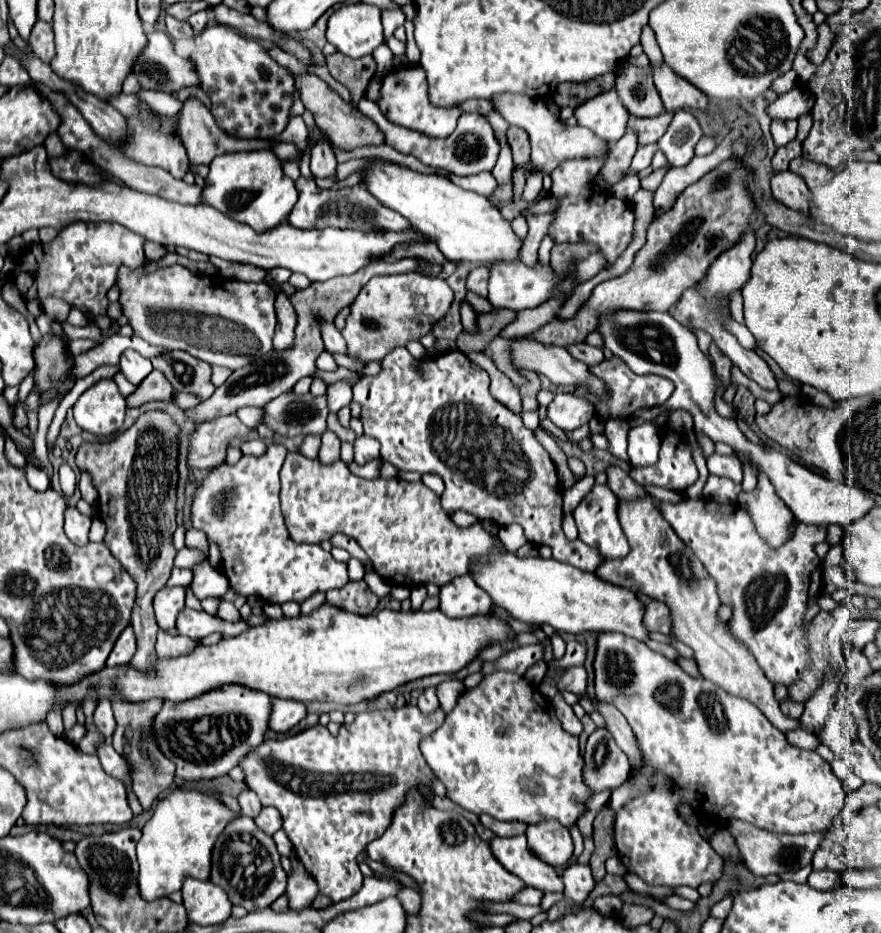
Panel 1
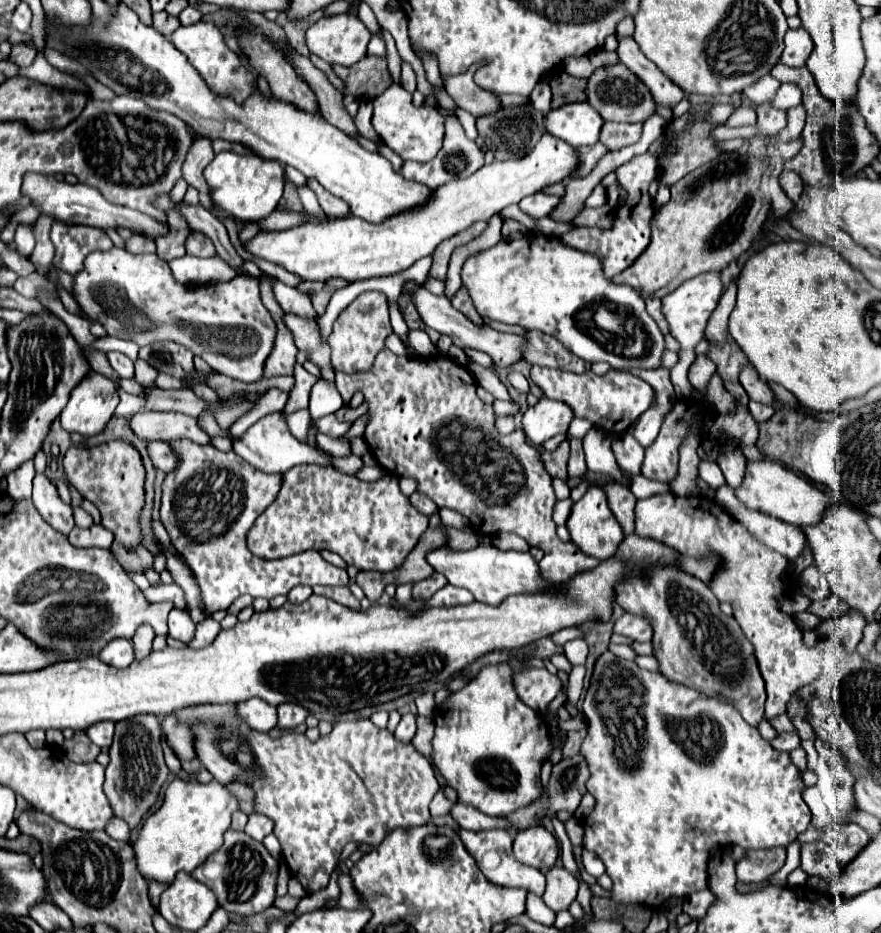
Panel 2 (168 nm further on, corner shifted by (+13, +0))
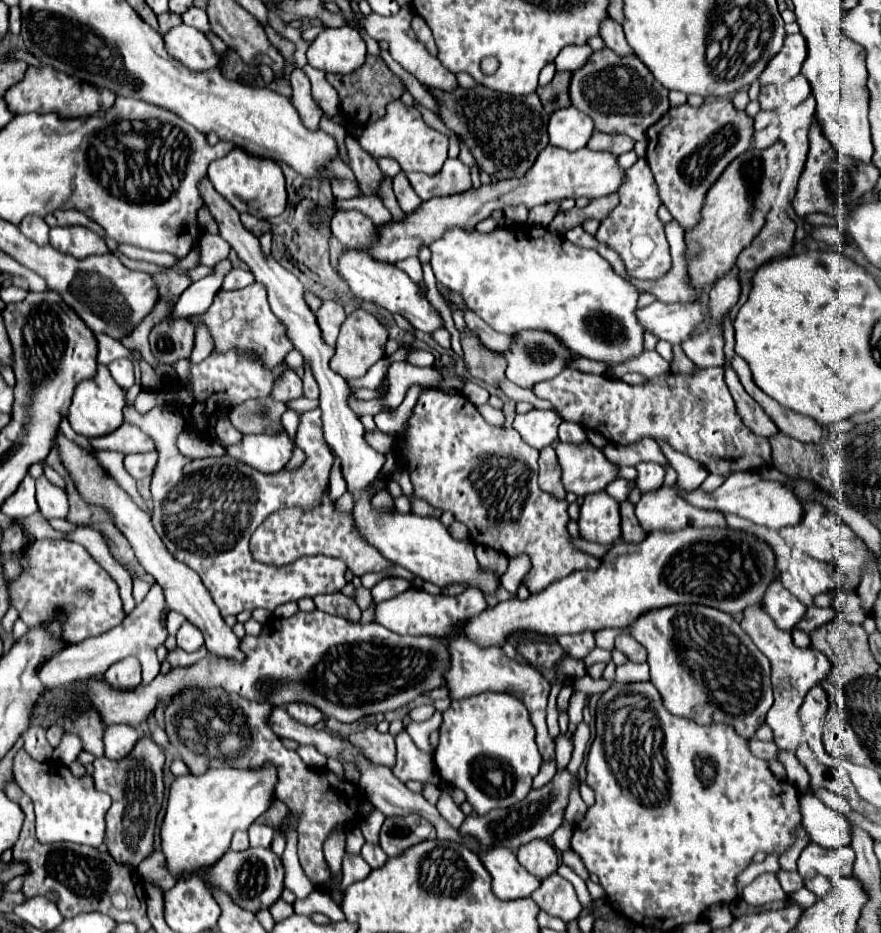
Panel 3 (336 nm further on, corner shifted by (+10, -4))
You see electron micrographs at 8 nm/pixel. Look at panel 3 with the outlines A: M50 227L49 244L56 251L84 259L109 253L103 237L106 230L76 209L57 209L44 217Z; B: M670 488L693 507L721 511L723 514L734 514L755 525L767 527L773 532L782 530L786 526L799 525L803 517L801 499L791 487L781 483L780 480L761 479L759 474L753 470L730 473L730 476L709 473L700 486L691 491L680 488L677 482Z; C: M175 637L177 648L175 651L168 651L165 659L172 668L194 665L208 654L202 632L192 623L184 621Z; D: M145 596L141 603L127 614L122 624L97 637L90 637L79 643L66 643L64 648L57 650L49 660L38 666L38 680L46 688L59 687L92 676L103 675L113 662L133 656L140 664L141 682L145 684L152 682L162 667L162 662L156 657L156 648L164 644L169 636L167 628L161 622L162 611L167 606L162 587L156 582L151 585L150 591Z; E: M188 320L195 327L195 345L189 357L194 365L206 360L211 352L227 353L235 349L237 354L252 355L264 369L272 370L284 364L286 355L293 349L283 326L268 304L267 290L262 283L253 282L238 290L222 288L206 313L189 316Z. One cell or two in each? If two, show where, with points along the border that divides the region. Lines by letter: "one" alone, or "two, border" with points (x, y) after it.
A: two, border (51, 228), (66, 224), (81, 224), (87, 226), (102, 238)
B: two, border (727, 476), (714, 490), (706, 491), (699, 487)
C: two, border (203, 645), (200, 645), (193, 651), (180, 647), (177, 648)
D: one
E: two, border (195, 328), (201, 323), (207, 329), (210, 340), (213, 343), (213, 351)

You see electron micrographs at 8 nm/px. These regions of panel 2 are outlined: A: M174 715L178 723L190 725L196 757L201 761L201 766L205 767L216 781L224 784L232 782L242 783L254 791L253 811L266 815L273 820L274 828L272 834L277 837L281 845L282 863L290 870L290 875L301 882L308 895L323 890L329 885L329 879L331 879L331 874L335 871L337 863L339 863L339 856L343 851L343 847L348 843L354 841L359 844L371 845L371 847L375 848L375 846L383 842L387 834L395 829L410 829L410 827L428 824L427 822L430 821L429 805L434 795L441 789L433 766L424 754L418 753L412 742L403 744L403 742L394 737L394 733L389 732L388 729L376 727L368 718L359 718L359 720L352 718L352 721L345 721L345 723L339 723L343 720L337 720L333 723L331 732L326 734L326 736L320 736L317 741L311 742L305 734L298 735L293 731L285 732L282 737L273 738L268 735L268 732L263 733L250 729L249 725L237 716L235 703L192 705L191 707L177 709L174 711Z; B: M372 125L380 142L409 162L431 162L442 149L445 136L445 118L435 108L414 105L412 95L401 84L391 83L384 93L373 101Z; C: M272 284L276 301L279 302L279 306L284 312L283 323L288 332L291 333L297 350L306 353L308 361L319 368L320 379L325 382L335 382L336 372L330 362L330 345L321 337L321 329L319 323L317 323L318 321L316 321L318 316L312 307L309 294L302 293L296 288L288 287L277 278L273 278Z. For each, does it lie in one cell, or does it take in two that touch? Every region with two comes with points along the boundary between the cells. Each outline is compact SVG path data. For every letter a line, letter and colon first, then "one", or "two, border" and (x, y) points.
A: one
B: one
C: two, border (284, 312), (291, 311), (296, 315), (315, 320)

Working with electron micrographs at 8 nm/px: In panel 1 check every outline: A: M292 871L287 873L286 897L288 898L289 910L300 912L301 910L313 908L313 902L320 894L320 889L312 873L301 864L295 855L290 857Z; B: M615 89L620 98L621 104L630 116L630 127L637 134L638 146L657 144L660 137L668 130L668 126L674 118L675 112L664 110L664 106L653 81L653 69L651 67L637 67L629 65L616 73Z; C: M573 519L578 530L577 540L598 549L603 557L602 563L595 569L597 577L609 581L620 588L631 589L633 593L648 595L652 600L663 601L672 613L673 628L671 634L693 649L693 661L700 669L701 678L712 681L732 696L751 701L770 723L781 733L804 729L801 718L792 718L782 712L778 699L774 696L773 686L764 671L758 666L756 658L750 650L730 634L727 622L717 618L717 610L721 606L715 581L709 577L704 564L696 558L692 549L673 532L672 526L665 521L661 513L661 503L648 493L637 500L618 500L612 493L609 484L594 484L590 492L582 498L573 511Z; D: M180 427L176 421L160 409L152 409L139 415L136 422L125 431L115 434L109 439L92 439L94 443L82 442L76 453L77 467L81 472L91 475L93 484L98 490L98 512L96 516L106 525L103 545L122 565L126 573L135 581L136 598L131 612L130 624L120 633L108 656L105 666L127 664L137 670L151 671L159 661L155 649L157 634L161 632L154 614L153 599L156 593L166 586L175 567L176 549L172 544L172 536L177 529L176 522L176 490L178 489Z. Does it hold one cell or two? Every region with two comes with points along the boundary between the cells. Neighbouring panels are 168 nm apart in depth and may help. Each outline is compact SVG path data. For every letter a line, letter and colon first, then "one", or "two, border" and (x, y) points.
A: one
B: two, border (663, 109), (656, 116), (632, 117)
C: two, border (619, 500), (619, 525), (626, 537), (629, 550), (624, 556), (619, 558), (603, 559)
D: two, border (130, 623), (136, 640), (136, 648), (127, 664)

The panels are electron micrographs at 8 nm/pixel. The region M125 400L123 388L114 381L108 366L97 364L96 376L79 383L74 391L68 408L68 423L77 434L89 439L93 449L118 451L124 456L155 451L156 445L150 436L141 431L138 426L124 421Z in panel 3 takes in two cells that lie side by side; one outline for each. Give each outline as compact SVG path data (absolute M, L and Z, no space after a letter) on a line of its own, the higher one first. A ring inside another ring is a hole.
M97 364L96 376L79 383L74 391L70 407L68 408L68 423L77 434L87 439L103 437L103 435L118 429L125 422L123 419L125 400L123 388L114 381L108 366Z
M122 423L118 429L103 435L89 439L93 449L108 449L108 451L118 451L124 456L128 454L139 454L156 450L153 439L146 435L144 431L131 423Z

